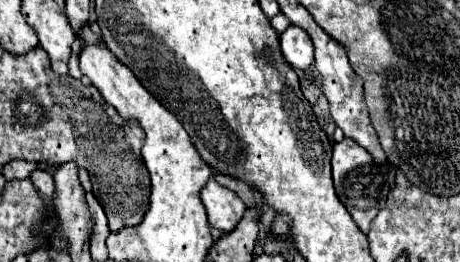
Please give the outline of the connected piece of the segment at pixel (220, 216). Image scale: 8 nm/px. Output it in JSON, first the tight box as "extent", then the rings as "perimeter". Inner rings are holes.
{"extent":[200,179,246,233],"perimeter":[[[210,179],[206,183],[200,197],[208,211],[210,225],[224,233],[232,231],[246,211],[246,205],[242,203],[242,199],[236,193],[232,193],[230,189],[218,185],[214,179]]]}

